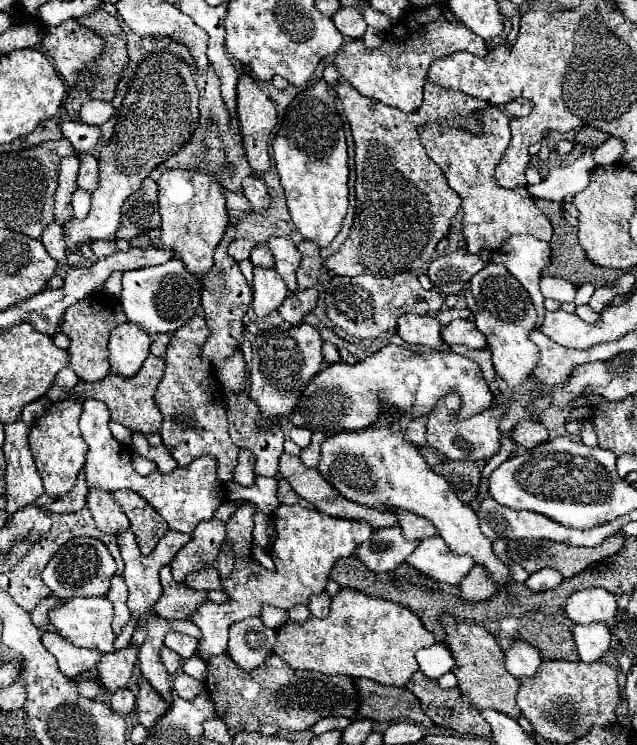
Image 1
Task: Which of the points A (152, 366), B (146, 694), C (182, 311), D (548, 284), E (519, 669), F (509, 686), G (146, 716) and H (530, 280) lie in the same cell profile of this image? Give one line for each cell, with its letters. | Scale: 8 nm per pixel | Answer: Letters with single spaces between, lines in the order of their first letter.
A
B G
C
D
E
F
H

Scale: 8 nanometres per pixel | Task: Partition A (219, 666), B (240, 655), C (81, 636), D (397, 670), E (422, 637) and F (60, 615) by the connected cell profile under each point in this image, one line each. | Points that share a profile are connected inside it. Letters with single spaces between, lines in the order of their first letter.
A
B
C F
D E

